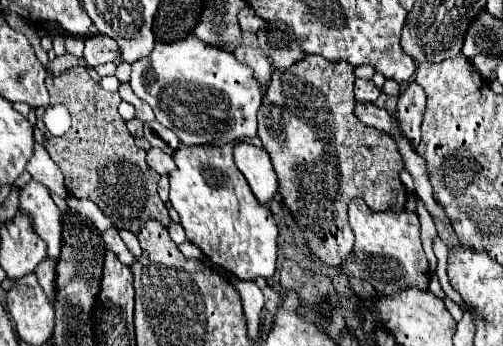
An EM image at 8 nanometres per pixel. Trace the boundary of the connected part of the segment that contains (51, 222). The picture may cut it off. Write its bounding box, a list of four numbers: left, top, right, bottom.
[21,181,63,259]

